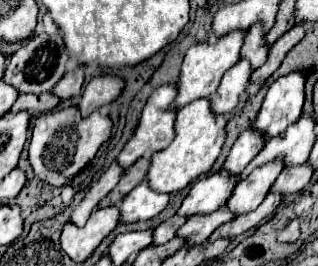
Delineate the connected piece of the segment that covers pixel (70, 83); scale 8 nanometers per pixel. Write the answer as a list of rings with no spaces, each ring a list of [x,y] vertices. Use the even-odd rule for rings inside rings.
[[[78,65],[78,67],[66,71],[66,75],[60,79],[56,89],[52,89],[52,93],[58,95],[60,99],[70,99],[74,95],[80,95],[82,85],[84,85],[84,67]]]

